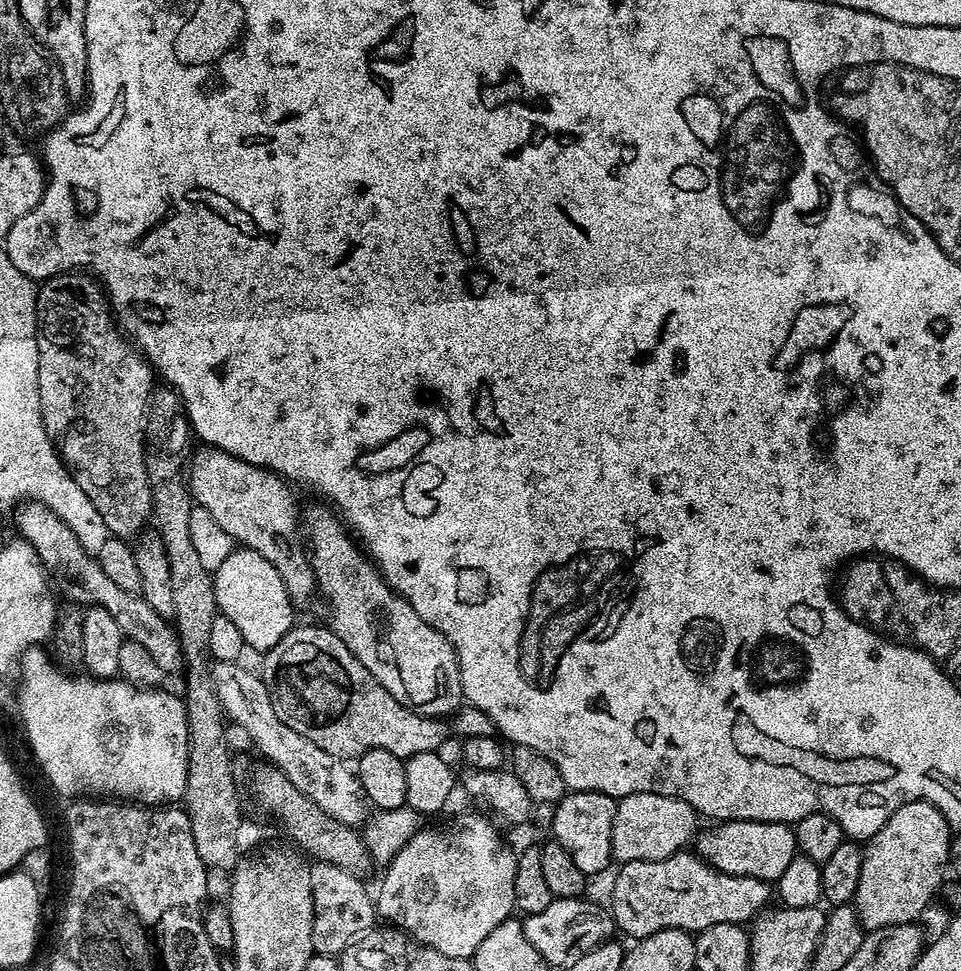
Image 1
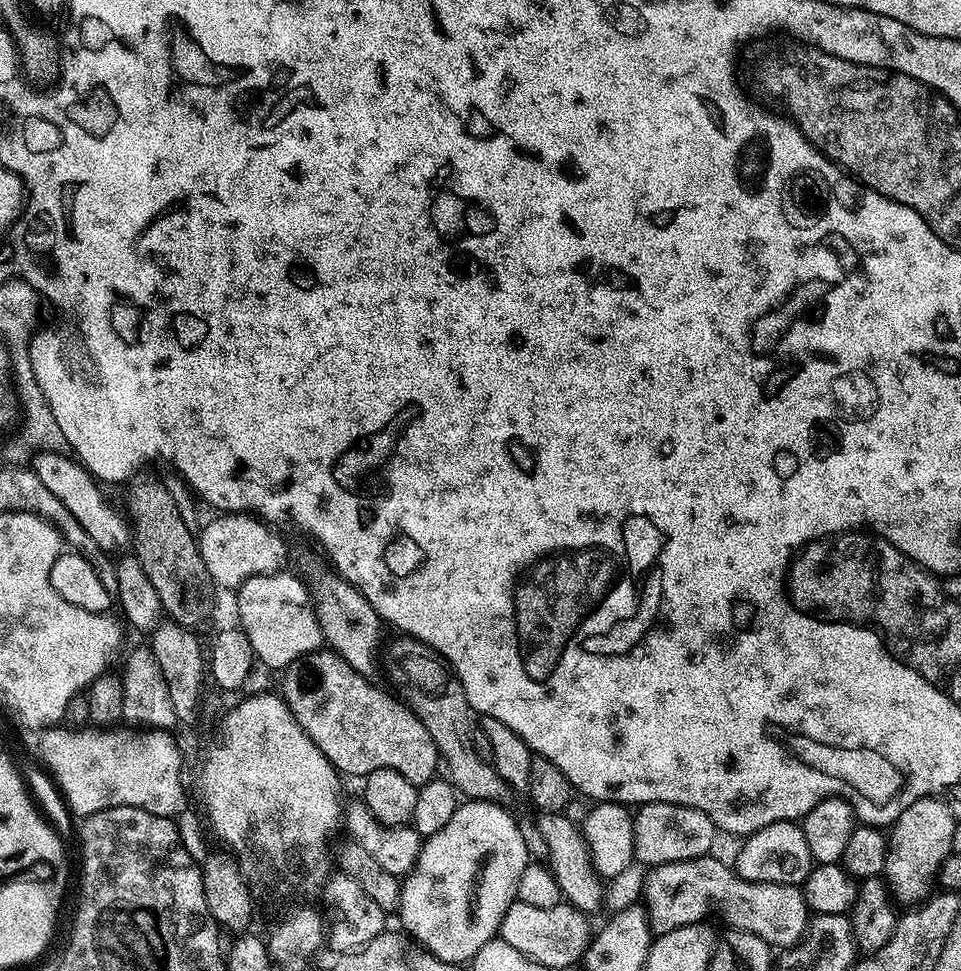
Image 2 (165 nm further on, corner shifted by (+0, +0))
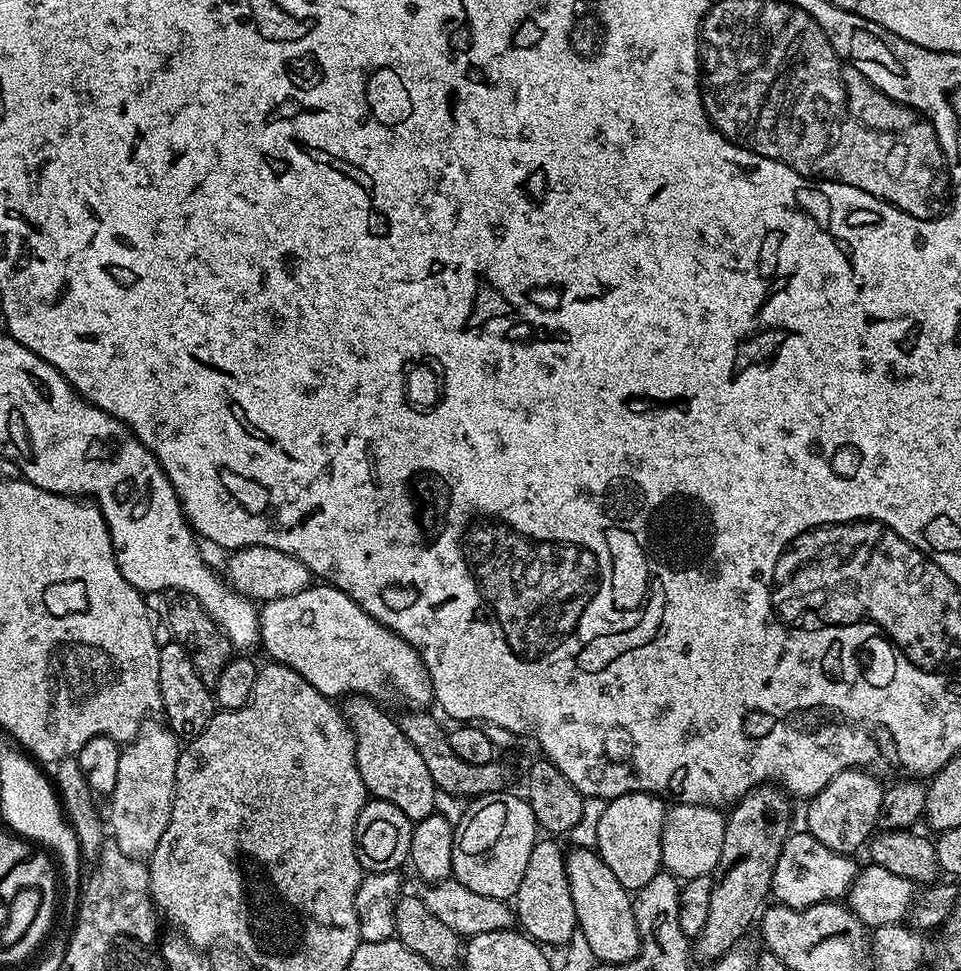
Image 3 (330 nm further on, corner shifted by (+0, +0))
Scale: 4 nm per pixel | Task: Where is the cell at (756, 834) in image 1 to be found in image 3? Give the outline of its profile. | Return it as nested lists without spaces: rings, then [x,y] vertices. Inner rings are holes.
[[[807,830],[793,831],[778,854],[778,866],[774,866],[771,895],[788,908],[809,908],[815,904],[826,904],[847,897],[856,881],[858,864],[851,855],[830,850],[822,846]]]

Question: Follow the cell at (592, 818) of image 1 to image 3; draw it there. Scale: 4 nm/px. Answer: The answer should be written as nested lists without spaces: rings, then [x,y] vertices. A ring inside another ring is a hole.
[[[627,792],[607,801],[598,823],[595,851],[614,870],[614,878],[629,890],[639,890],[662,871],[662,830],[666,804],[650,792]]]

